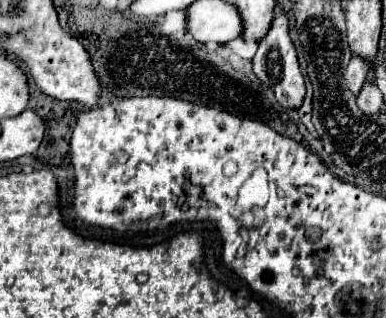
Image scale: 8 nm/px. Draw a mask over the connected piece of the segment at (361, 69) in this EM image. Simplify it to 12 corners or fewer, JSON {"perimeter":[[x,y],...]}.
{"perimeter":[[352,57],[346,85],[354,95],[362,89],[368,63]]}

